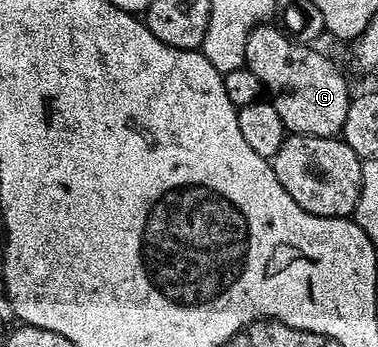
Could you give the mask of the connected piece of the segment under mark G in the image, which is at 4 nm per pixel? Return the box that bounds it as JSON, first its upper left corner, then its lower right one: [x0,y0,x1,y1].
[245,24,352,137]

